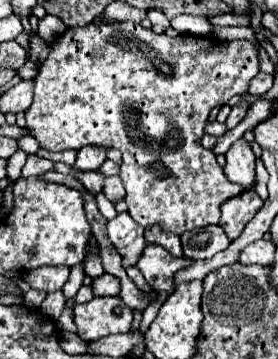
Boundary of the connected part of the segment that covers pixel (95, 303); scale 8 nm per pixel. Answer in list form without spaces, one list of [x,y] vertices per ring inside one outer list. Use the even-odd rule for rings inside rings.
[[[95,296],[85,304],[73,306],[73,320],[79,336],[91,342],[109,334],[129,332],[133,314],[119,296]]]

